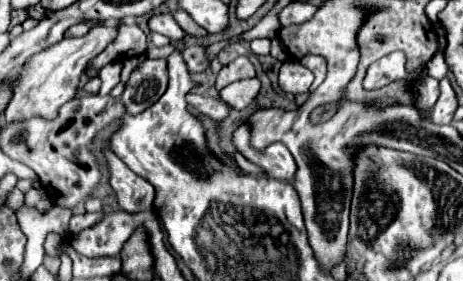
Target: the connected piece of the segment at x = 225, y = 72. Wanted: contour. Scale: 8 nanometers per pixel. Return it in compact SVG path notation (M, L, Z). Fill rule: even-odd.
M238 56L236 60L232 60L228 66L222 67L219 71L215 88L217 91L220 80L223 80L224 87L228 84L232 84L232 82L236 82L236 80L242 80L242 78L254 78L256 76L256 72L254 72L254 66L252 66L252 62L246 58L246 56Z

